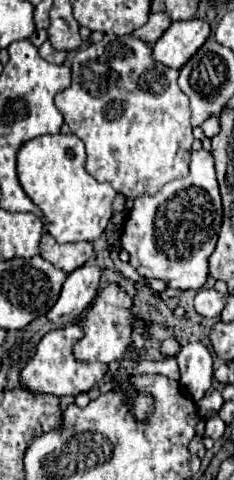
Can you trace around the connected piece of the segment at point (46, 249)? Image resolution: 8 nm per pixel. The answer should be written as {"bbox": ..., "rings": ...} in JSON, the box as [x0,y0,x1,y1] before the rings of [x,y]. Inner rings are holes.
{"bbox":[39,232,93,272],"rings":[[[43,232],[39,254],[45,260],[49,260],[55,268],[61,268],[65,272],[73,272],[93,256],[93,246],[91,246],[91,242],[59,244],[49,232]]]}

